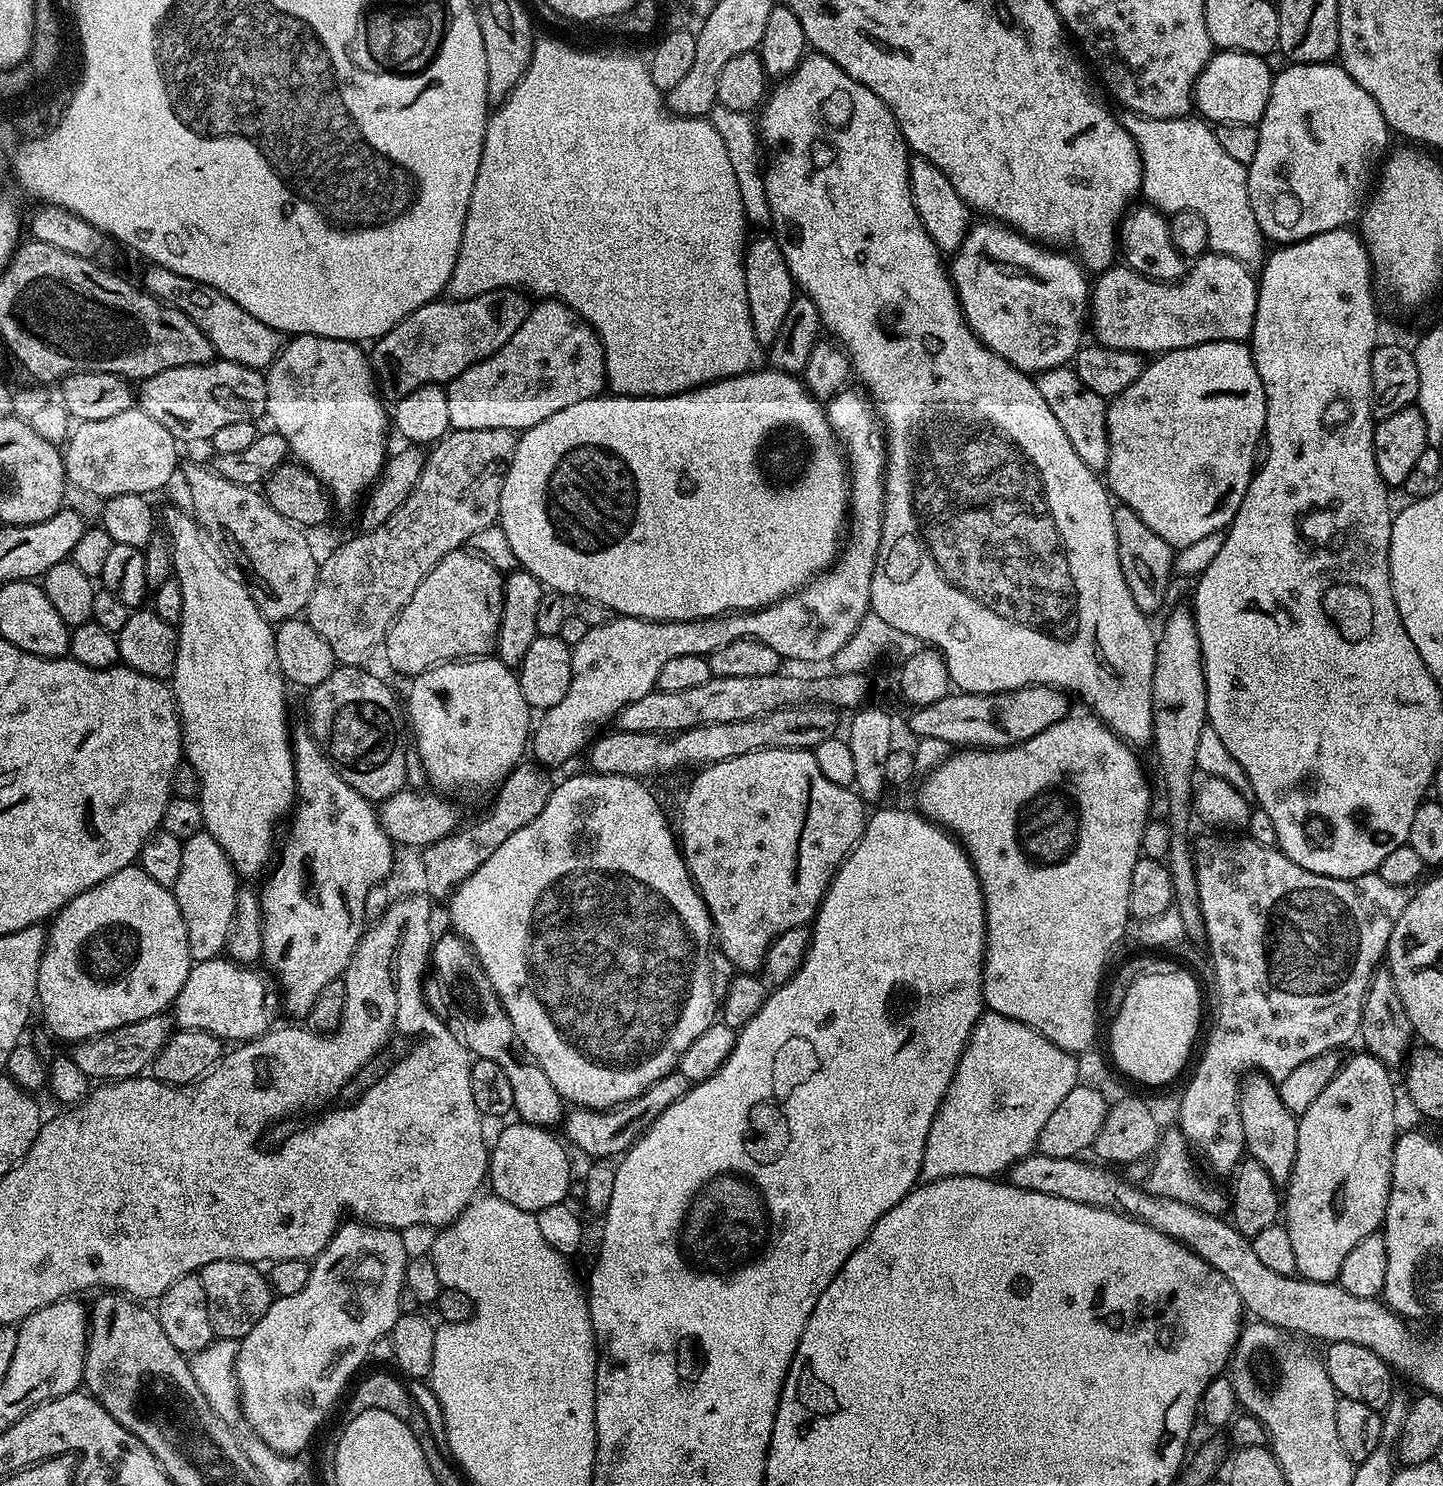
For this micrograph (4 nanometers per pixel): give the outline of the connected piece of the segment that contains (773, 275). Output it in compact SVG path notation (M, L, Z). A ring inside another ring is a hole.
M760 234L756 241L753 239L747 245L744 253L744 273L746 274L746 298L750 318L754 326L754 338L762 346L770 346L774 338L778 338L778 330L786 319L792 301L797 295L798 288L784 261L780 245L768 234Z

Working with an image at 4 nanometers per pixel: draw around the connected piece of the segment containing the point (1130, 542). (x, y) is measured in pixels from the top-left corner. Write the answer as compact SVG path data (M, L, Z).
M1117 503L1113 507L1114 530L1118 542L1118 558L1122 566L1122 574L1126 578L1126 586L1130 586L1130 595L1134 597L1134 603L1138 610L1146 614L1153 614L1159 608L1165 607L1164 598L1169 584L1174 579L1173 555L1174 550L1165 540L1158 538L1134 510L1130 510L1125 504Z

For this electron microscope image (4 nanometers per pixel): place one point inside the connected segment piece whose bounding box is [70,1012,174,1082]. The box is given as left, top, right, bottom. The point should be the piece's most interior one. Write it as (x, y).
(127, 1051)

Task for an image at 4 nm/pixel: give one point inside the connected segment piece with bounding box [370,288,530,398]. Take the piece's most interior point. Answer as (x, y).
(432, 345)

